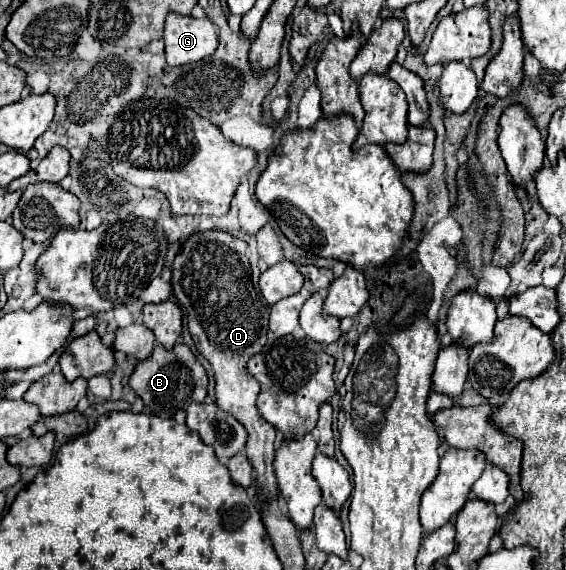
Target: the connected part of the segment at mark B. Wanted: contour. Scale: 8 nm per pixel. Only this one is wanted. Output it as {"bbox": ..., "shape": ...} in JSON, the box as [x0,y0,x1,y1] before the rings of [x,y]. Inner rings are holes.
{"bbox":[130,344,208,412],"shape":[[[176,344],[172,350],[156,346],[152,356],[148,360],[138,362],[138,366],[134,368],[130,376],[130,386],[144,400],[144,404],[150,404],[156,412],[186,410],[192,402],[204,402],[208,376],[204,366],[198,362],[198,358],[186,344]]]}

